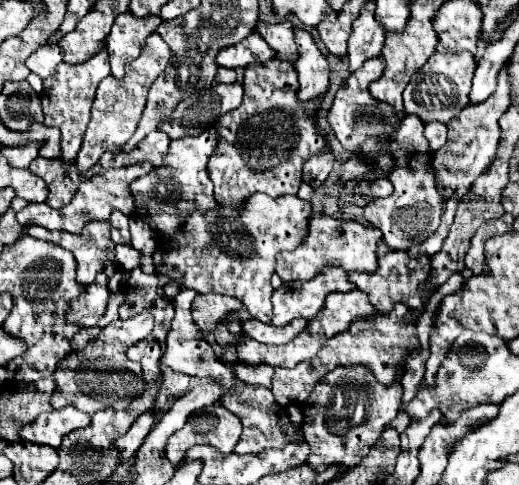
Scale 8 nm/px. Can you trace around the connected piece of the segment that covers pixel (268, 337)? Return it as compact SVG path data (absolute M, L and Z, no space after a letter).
M251 318L243 322L243 334L263 344L287 344L287 340L295 338L305 326L307 326L307 320L293 320L283 328L275 328L273 324L263 324Z

